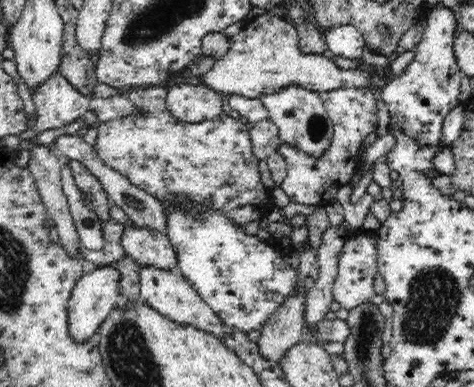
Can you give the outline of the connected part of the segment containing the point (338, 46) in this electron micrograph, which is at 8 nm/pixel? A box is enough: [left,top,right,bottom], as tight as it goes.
[323,24,365,61]

